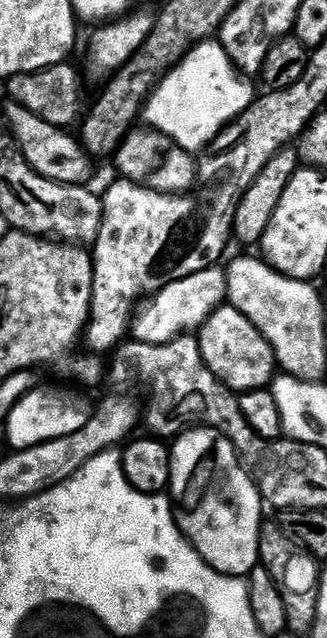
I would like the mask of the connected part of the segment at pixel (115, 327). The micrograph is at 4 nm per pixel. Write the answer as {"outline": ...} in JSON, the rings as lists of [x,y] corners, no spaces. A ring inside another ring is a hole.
{"outline":[[[118,181],[108,188],[107,194],[102,195],[103,223],[93,247],[95,279],[91,289],[91,317],[85,331],[85,342],[95,350],[111,350],[128,337],[133,326],[131,305],[134,302],[142,303],[161,293],[169,284],[185,280],[185,276],[193,276],[193,272],[210,270],[218,263],[215,261],[226,252],[227,241],[232,241],[237,204],[241,204],[245,196],[245,192],[241,192],[242,198],[227,202],[215,200],[213,204],[199,206],[190,192],[162,194],[156,190],[147,190],[135,182]]]}

